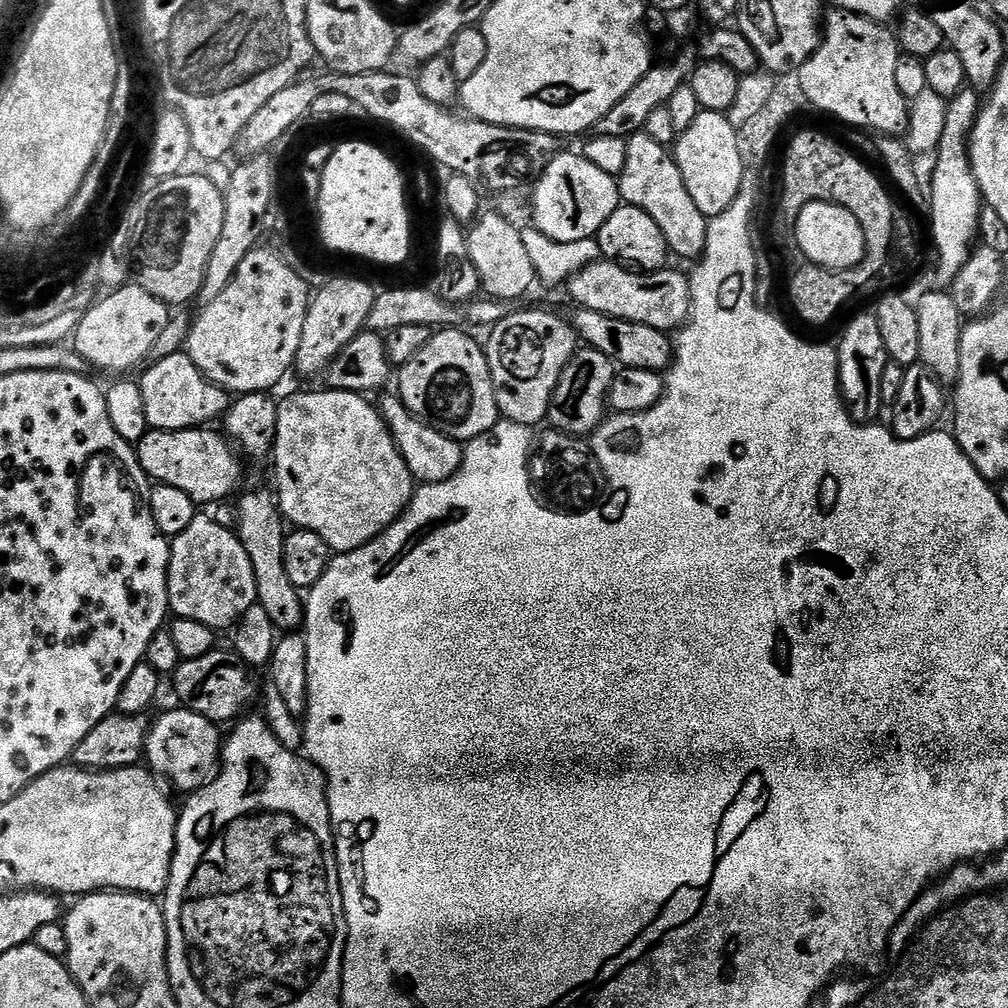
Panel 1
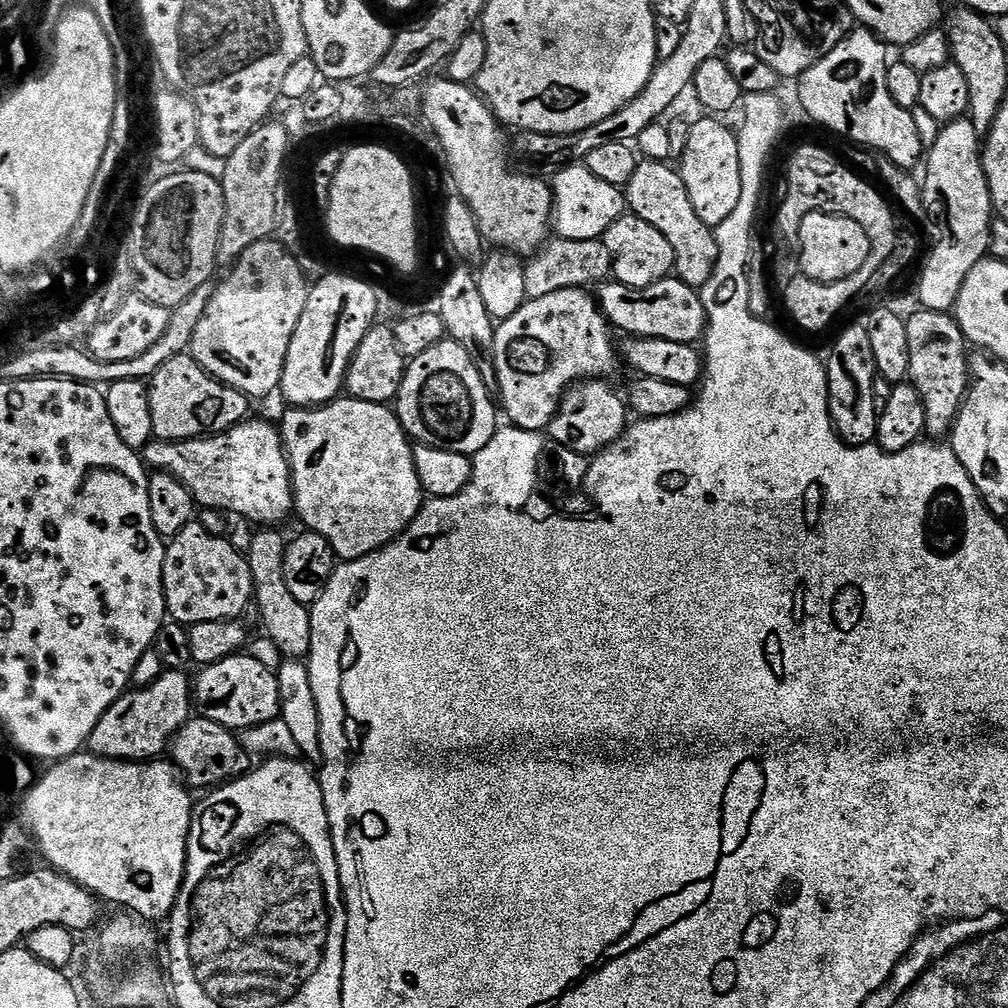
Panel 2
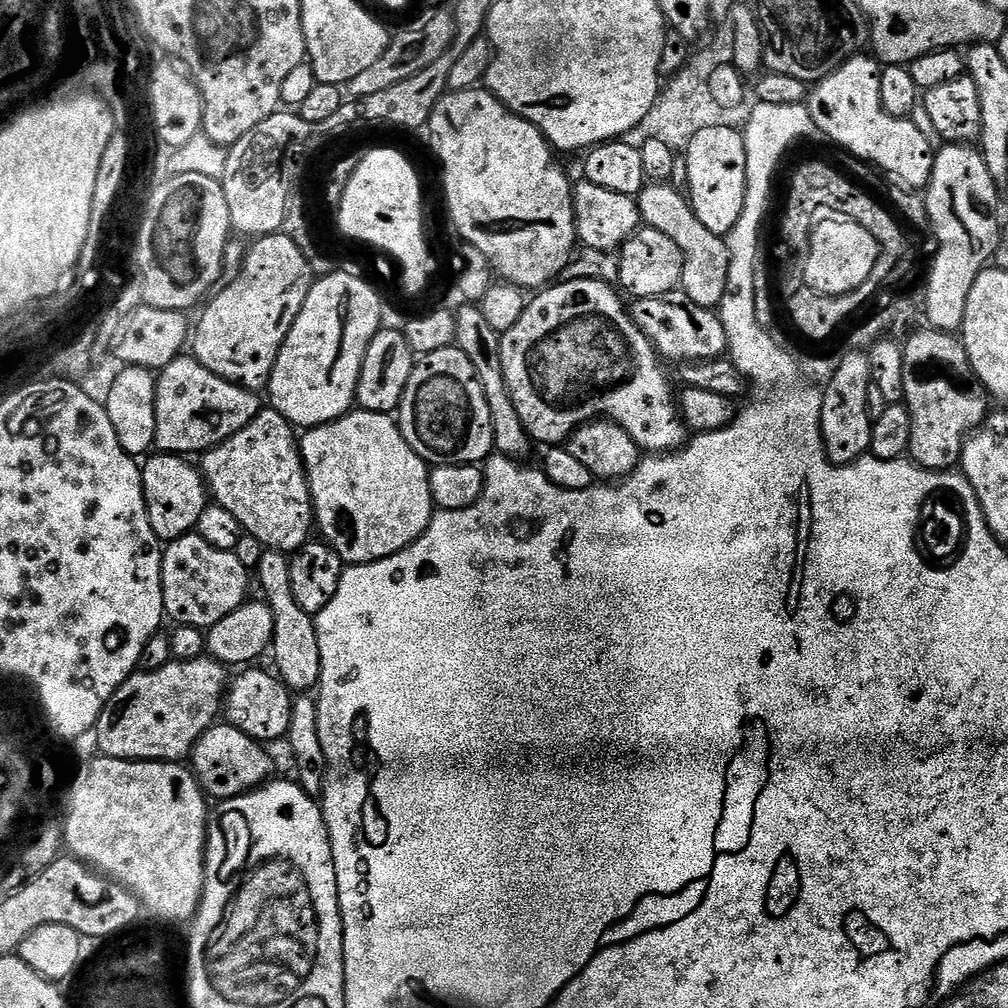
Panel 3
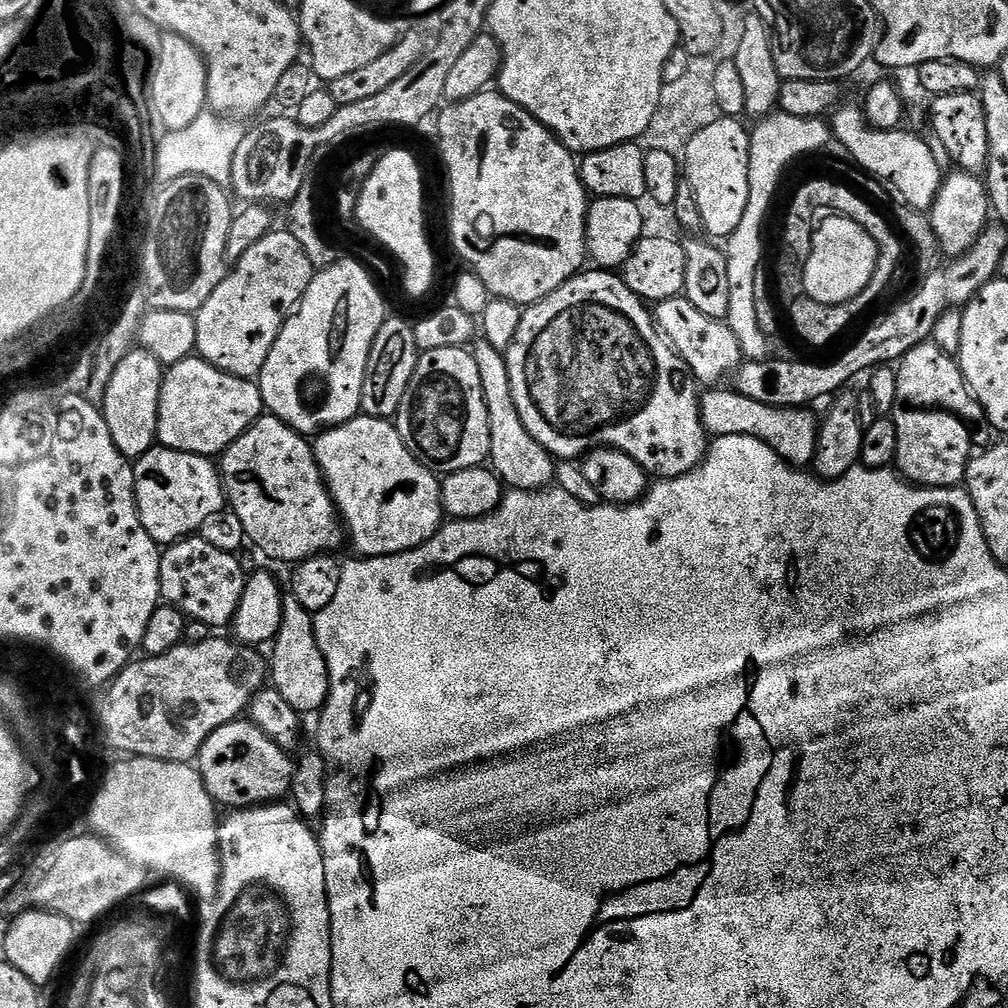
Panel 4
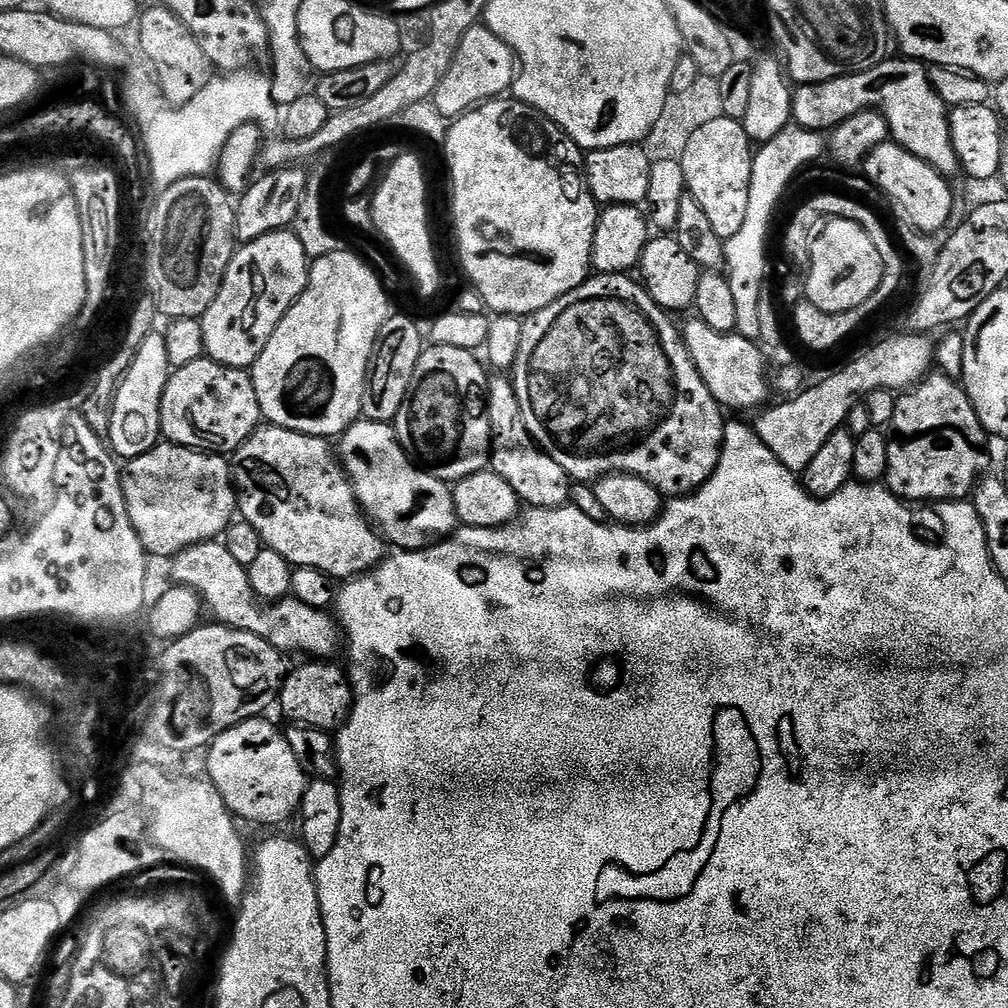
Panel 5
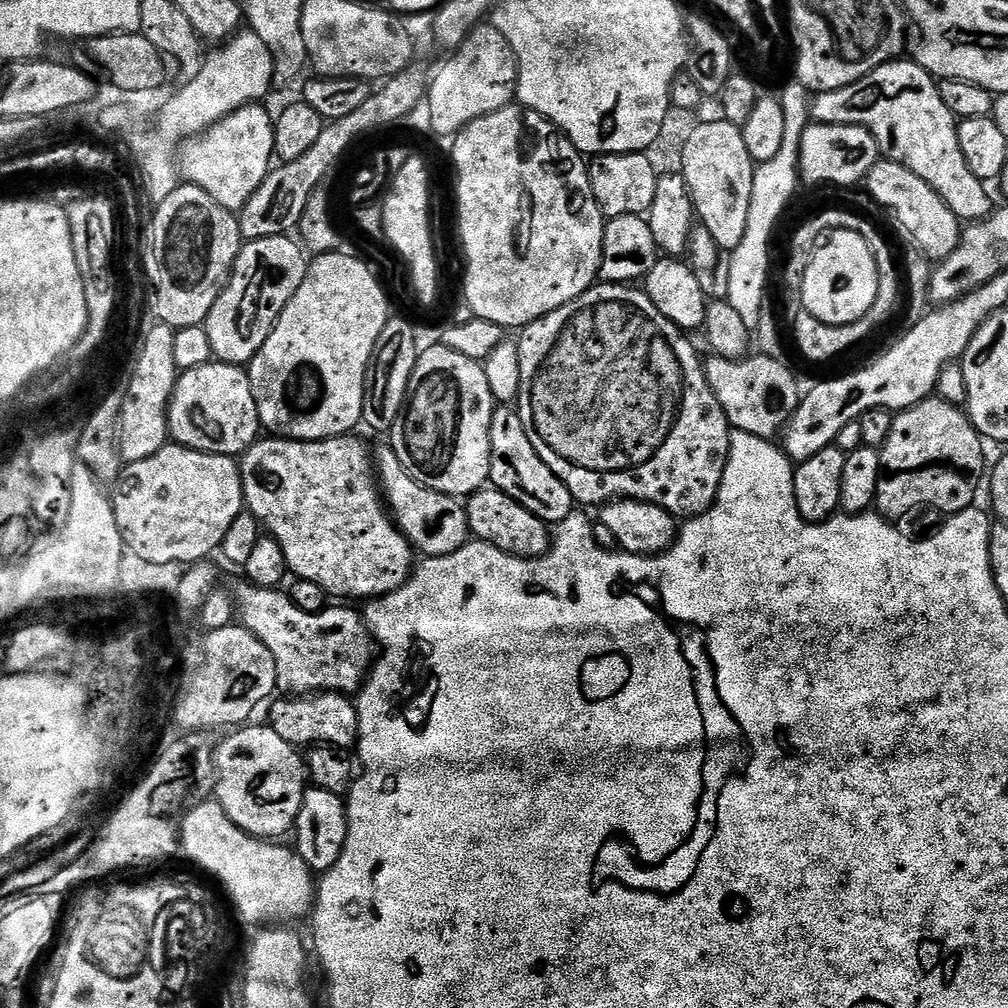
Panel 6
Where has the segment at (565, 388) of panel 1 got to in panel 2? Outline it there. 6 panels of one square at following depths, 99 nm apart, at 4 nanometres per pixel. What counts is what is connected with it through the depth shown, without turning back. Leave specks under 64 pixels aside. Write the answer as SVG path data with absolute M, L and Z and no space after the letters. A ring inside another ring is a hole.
M585 378L569 387L563 400L560 401L560 408L557 410L556 416L546 429L547 435L552 435L549 436L551 443L570 446L570 450L591 458L623 436L624 429L630 424L630 419L628 420L630 412L626 407L625 397L621 393L619 396L608 383L609 381L604 378Z

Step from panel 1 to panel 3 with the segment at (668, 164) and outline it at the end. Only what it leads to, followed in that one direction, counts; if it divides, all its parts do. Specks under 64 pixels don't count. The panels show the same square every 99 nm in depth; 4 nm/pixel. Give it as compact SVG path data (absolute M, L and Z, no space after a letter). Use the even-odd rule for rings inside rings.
M648 182L641 190L638 203L640 219L654 230L662 230L666 238L674 238L678 250L682 250L682 278L680 288L703 308L719 309L722 294L726 294L726 282L730 278L730 250L725 237L714 234L702 226L698 214L694 214L692 201L683 191L672 188L668 182Z

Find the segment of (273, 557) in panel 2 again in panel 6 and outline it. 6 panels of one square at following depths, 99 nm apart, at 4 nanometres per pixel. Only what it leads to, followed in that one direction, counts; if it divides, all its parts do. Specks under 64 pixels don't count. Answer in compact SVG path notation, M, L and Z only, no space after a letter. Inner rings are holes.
M343 692L308 694L303 698L276 698L271 701L268 710L267 727L272 728L274 734L278 734L278 738L282 738L282 742L293 746L304 744L303 746L327 746L345 750L357 747L360 738L360 715L356 713L355 703Z

